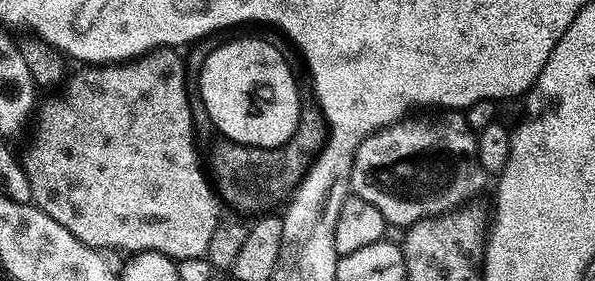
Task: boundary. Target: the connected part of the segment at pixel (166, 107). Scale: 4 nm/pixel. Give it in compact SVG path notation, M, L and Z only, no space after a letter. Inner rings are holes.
M164 47L153 49L151 52L135 58L134 61L79 67L75 74L72 72L66 78L65 84L62 86L63 94L60 97L51 97L44 105L42 102L38 106L39 129L32 131L31 142L28 143L27 150L21 153L23 170L29 179L31 188L31 201L90 248L100 251L131 249L127 251L132 254L163 253L166 257L180 262L190 257L203 257L209 247L209 239L213 236L213 231L217 231L217 227L221 224L220 198L217 196L204 166L203 169L199 166L199 153L195 150L195 129L191 126L191 101L187 98L187 73L183 70L182 59L175 53L178 52L174 48Z

